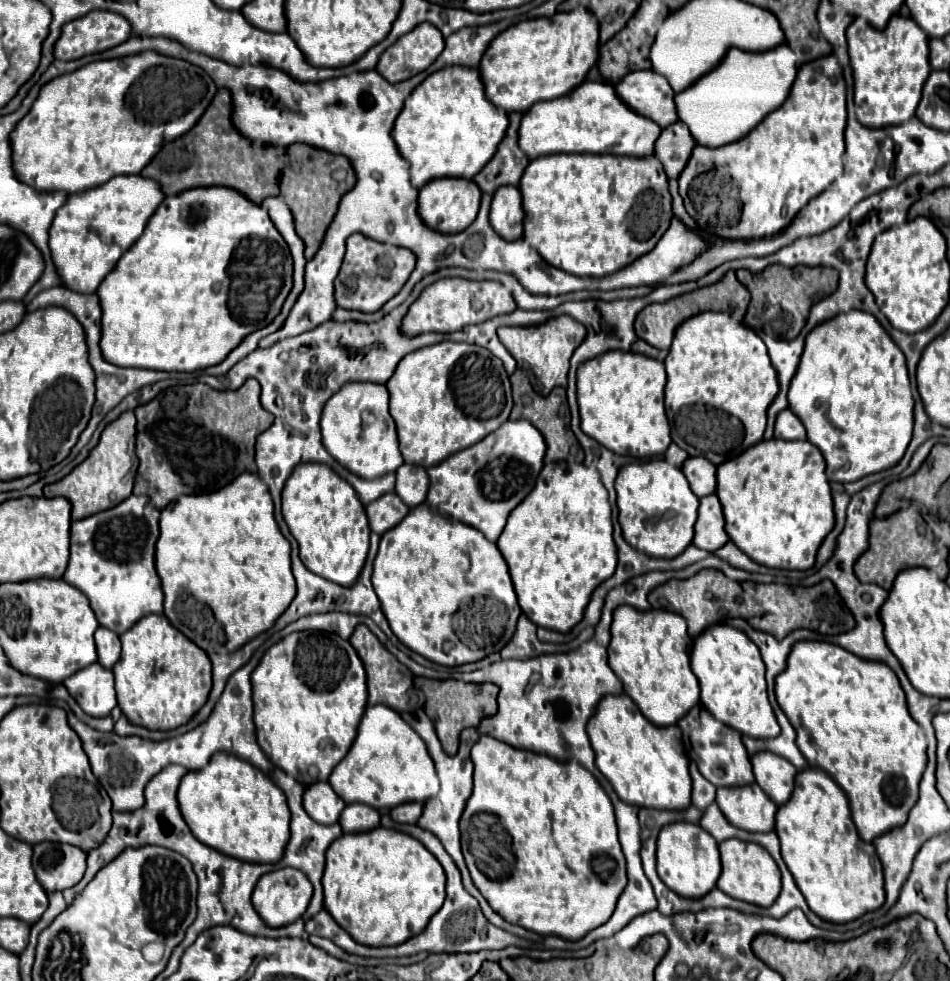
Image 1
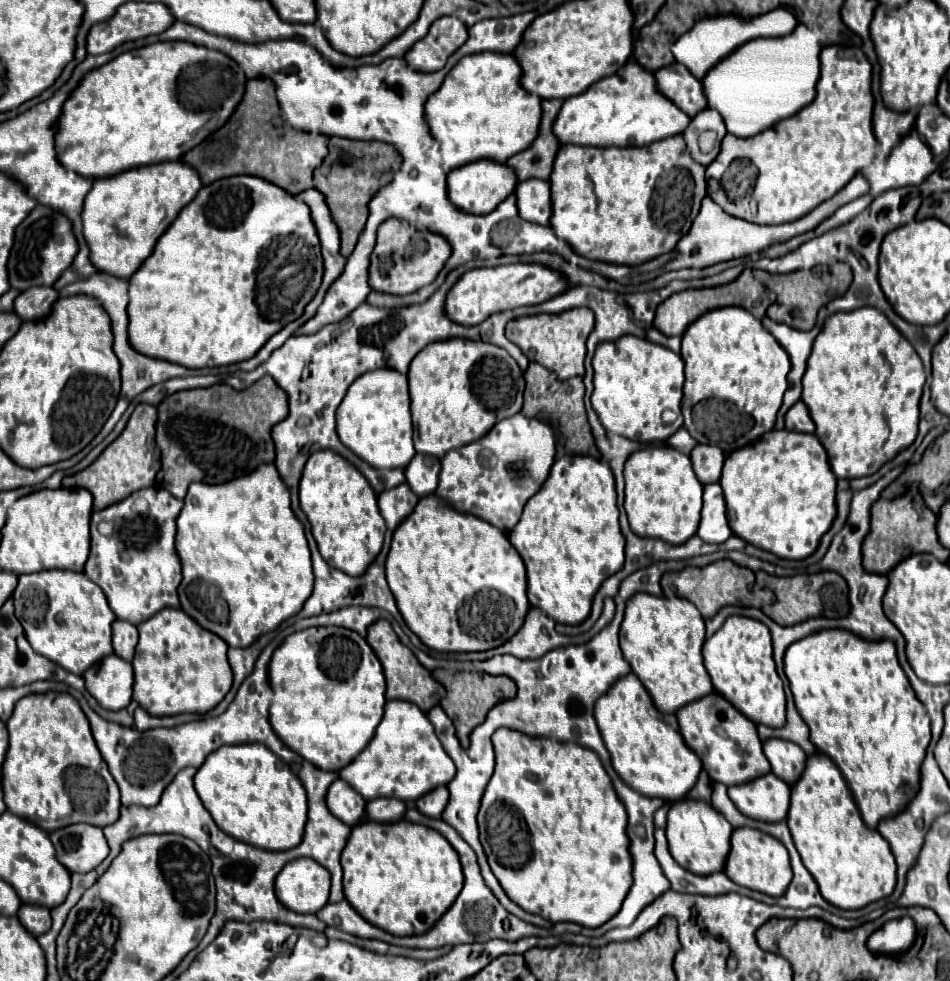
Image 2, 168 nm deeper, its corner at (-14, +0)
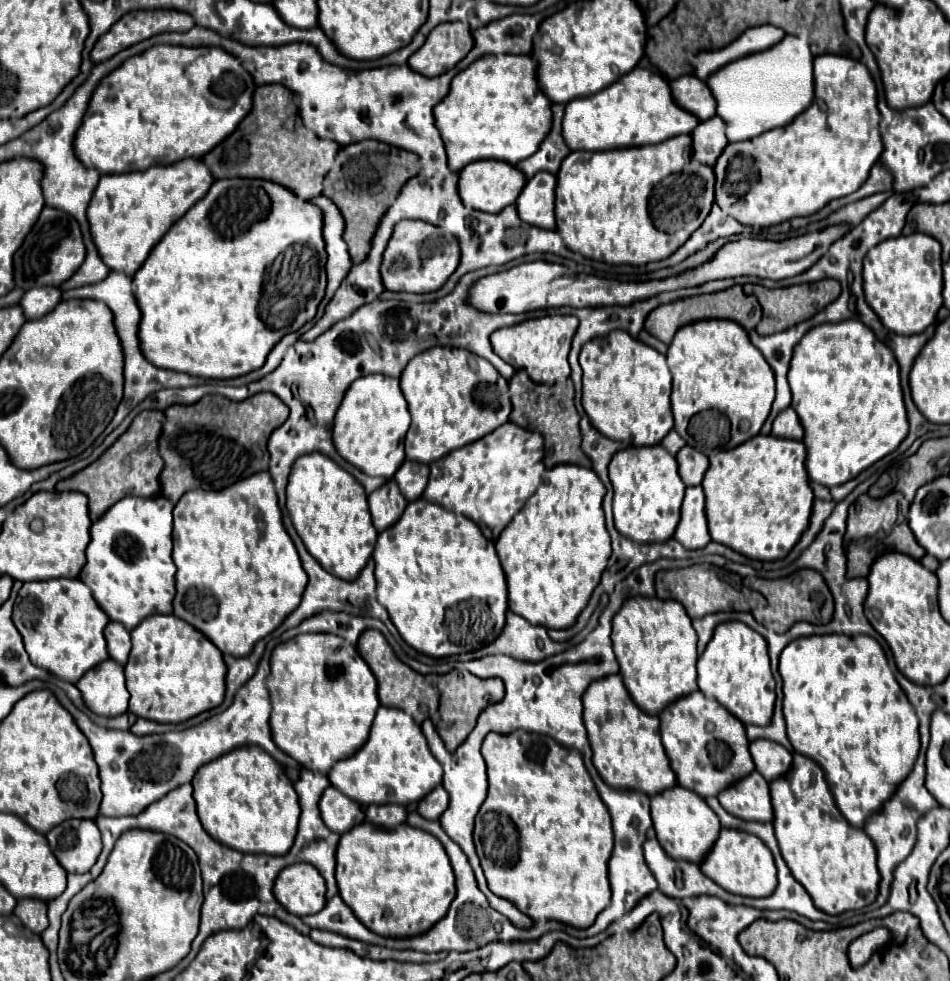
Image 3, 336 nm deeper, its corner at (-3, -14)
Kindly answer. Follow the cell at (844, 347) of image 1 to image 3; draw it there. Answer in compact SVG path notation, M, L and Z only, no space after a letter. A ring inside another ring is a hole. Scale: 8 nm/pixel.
M858 319L818 325L810 329L796 347L790 363L788 383L792 389L792 409L798 413L800 423L806 431L806 469L810 481L814 483L826 487L848 483L864 469L892 453L908 435L908 417L900 387L900 365L890 347L878 341L874 331Z

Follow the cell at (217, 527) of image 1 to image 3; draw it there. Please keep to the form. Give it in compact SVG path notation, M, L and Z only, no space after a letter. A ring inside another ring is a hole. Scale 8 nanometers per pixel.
M268 471L256 473L224 491L188 491L174 507L174 553L178 567L174 615L202 631L222 655L248 655L256 641L272 633L300 605L308 577L300 565L296 547L282 523L276 491Z

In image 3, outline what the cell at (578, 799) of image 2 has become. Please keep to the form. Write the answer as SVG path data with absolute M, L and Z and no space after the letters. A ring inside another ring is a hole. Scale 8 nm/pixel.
M514 731L510 735L498 735L490 733L484 743L482 743L482 757L488 767L488 795L476 815L476 825L474 825L474 843L476 843L476 853L480 855L480 865L484 869L488 889L494 895L500 895L502 899L508 899L514 903L524 915L530 919L552 919L560 921L566 925L572 925L576 929L586 929L590 927L600 911L604 911L610 903L610 881L608 881L608 859L612 853L612 823L606 805L602 803L586 767L582 761L582 755L574 749L564 749L556 741L552 741L546 735L536 735L536 733L526 733L526 731Z

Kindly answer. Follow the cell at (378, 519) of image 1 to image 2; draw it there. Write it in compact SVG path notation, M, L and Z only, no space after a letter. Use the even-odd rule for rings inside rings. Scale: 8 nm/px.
M403 483L389 491L383 491L377 501L379 501L379 509L381 509L381 515L387 523L387 527L393 531L403 521L403 517L407 517L407 513L411 513L411 509L417 505L419 497L411 491L411 487L407 483Z

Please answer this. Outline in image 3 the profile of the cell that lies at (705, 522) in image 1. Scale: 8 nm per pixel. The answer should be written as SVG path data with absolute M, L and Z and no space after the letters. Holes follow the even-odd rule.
M688 487L682 503L682 519L676 527L676 535L688 549L704 549L712 539L708 533L706 513L704 513L704 491L702 487Z

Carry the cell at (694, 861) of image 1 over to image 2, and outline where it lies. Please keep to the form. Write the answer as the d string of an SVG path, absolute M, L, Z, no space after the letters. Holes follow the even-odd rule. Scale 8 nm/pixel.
M679 799L679 801L673 801L669 807L669 813L667 813L669 851L675 857L675 861L679 861L679 865L685 865L685 869L693 873L709 875L715 871L723 871L725 859L731 849L729 847L731 833L733 833L731 823L707 801Z

